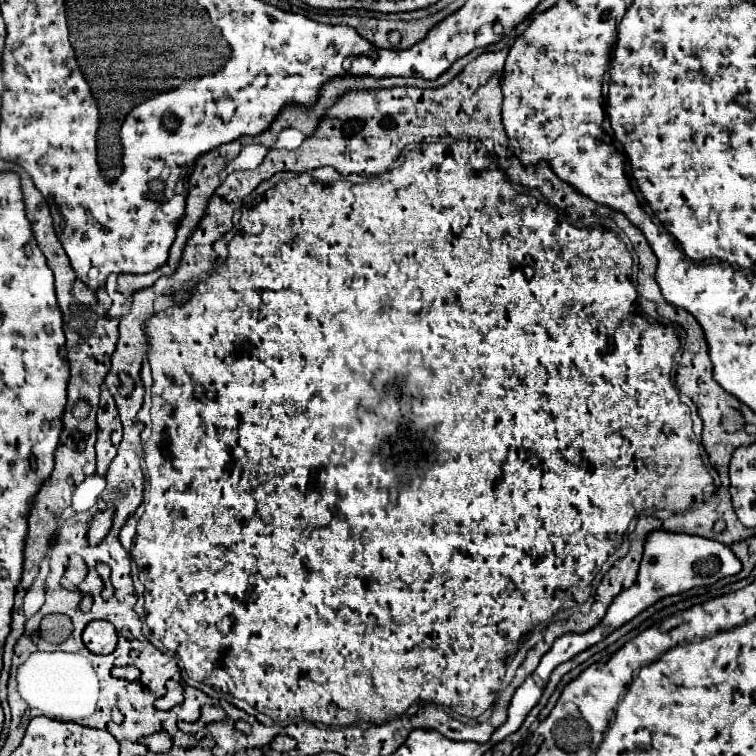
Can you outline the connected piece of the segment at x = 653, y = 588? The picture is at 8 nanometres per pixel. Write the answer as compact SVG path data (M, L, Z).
M655 530L653 534L647 536L645 554L643 554L635 584L627 590L619 592L613 598L613 602L607 610L607 616L603 618L603 622L599 626L611 624L611 626L619 628L665 596L673 596L673 594L691 590L695 586L709 586L723 576L731 576L731 574L739 574L739 572L741 572L741 562L737 560L737 556L731 552L729 546L709 540L709 538L703 538L703 536Z

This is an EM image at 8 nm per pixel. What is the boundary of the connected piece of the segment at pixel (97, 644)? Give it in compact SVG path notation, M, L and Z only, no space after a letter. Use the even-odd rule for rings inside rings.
M93 620L83 632L83 642L93 654L111 654L117 648L117 632L111 622Z

